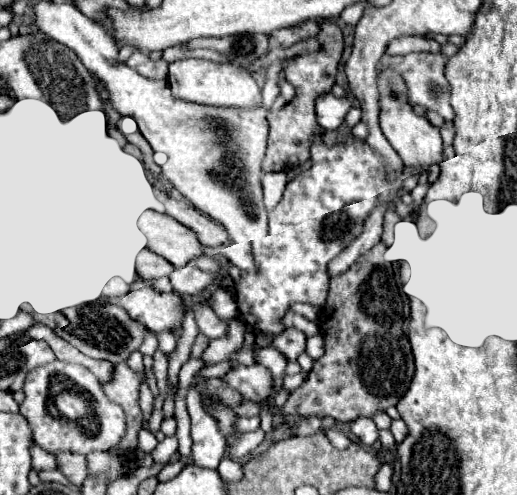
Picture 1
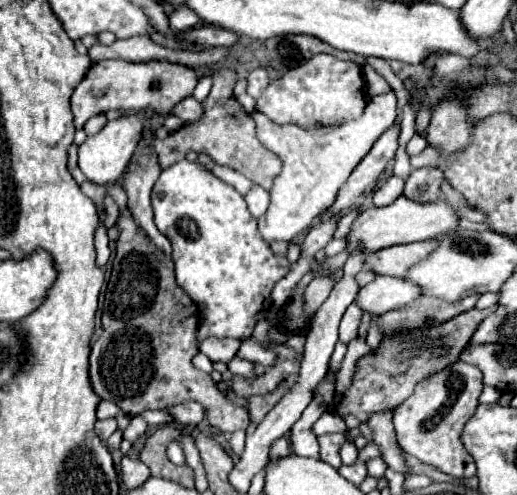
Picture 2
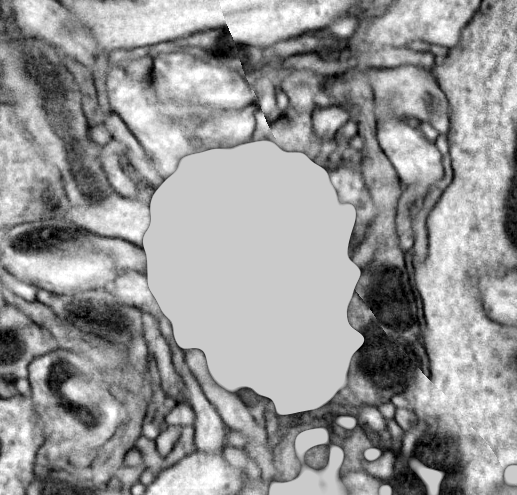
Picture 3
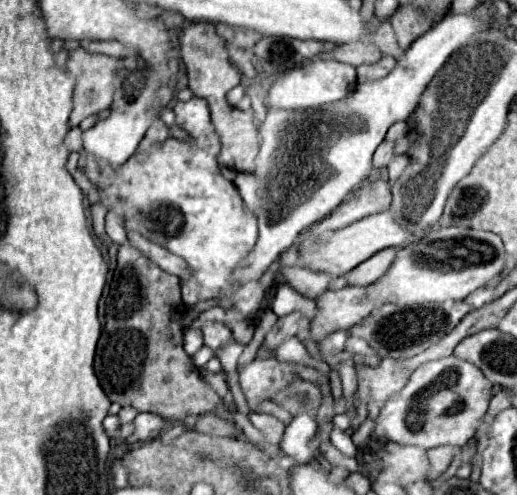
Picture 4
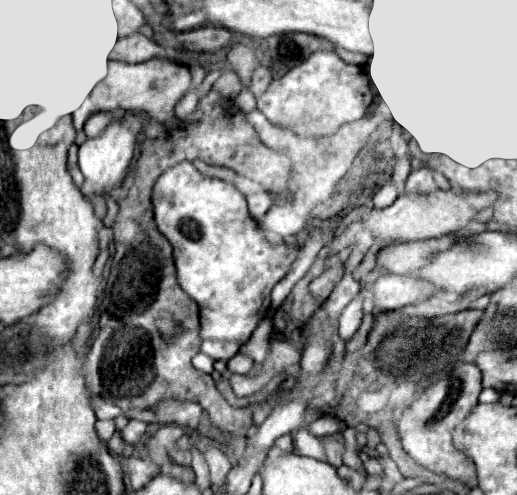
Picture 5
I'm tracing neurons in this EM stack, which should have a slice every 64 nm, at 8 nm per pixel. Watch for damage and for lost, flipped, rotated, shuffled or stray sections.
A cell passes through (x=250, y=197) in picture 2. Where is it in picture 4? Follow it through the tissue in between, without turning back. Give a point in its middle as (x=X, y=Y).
(x=246, y=183)

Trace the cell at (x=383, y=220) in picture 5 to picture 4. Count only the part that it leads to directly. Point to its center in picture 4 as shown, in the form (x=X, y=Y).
(x=339, y=251)

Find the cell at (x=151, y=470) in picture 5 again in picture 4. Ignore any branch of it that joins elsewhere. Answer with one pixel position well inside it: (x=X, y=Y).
(x=120, y=475)

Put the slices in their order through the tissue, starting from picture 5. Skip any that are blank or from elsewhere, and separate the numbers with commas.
5, 2, 3, 1, 4

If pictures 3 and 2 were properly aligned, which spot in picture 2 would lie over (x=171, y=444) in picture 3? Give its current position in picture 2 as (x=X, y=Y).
(x=340, y=452)

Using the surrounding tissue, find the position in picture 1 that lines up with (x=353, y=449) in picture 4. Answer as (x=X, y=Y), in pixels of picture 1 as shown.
(x=154, y=453)

